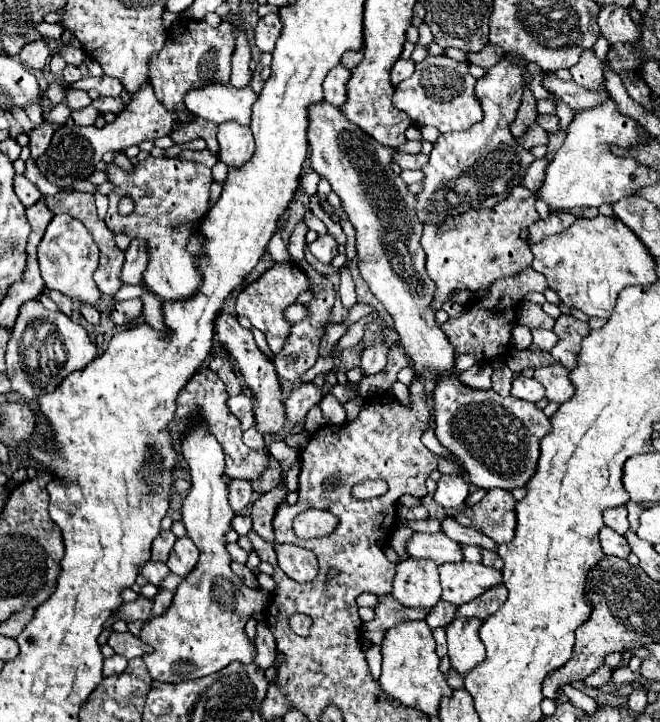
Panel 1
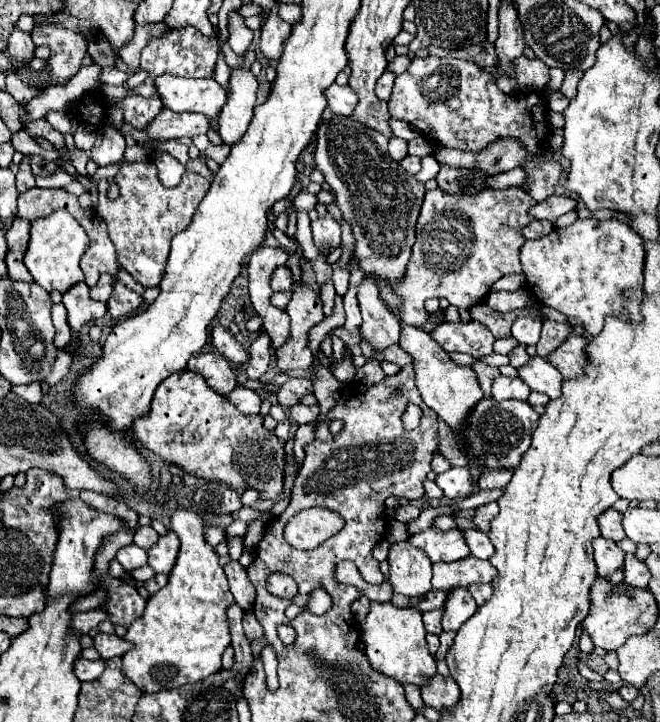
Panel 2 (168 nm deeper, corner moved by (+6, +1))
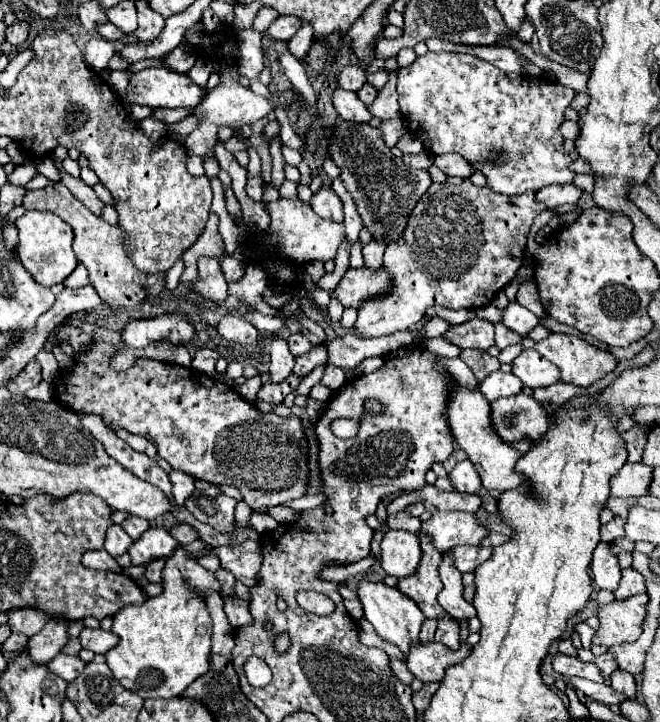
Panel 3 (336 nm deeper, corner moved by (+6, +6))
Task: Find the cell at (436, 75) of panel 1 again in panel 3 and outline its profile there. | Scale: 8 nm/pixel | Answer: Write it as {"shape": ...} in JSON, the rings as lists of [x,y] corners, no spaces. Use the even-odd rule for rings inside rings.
{"shape":[[[427,52],[407,68],[399,68],[397,92],[401,114],[411,124],[411,130],[419,136],[425,150],[433,154],[461,154],[487,178],[491,190],[513,196],[523,194],[525,190],[541,190],[549,184],[573,182],[575,172],[569,168],[573,158],[565,152],[563,136],[559,132],[559,126],[565,122],[565,110],[577,94],[573,88],[531,76],[511,80],[499,68],[469,54]]]}

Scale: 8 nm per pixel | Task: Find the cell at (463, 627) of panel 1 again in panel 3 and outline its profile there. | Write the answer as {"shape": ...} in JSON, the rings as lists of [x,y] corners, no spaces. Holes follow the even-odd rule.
{"shape":[[[449,552],[443,554],[441,564],[439,564],[439,578],[443,582],[443,590],[439,594],[439,604],[445,608],[449,616],[455,620],[469,620],[477,614],[475,606],[463,600],[463,582],[461,582],[461,572],[457,572]]]}

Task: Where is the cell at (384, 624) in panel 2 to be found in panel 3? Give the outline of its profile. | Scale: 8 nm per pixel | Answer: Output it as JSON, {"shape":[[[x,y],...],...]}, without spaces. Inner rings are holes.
{"shape":[[[357,580],[357,596],[363,604],[365,618],[373,624],[373,628],[377,630],[379,636],[383,636],[385,640],[397,644],[403,650],[403,654],[409,652],[407,650],[409,644],[417,644],[419,628],[421,628],[425,616],[411,598],[407,598],[397,588],[391,588],[383,582],[371,582],[371,580]]]}

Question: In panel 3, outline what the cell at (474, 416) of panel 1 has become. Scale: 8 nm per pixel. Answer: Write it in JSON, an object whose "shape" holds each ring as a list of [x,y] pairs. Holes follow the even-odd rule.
{"shape":[[[515,394],[513,398],[501,398],[501,400],[495,400],[491,404],[491,418],[493,418],[493,428],[495,432],[507,442],[507,444],[515,444],[517,440],[523,440],[523,438],[535,438],[535,436],[541,436],[543,432],[549,430],[551,426],[551,414],[541,408],[533,396],[527,396],[527,394]]]}

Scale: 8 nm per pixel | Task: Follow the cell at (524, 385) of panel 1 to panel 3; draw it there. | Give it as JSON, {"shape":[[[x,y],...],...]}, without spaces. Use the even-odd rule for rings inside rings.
{"shape":[[[497,370],[497,372],[489,374],[489,376],[481,382],[479,390],[481,390],[481,394],[483,394],[489,402],[495,402],[497,398],[507,398],[507,396],[519,394],[519,392],[521,392],[521,386],[523,386],[523,384],[521,384],[521,380],[517,380],[515,374]]]}

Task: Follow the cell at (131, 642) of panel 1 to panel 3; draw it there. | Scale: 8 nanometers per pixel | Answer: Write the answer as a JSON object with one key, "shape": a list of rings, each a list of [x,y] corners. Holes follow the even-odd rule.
{"shape":[[[83,628],[79,634],[81,646],[95,652],[95,654],[105,654],[109,648],[117,646],[117,636],[113,636],[113,632],[101,630],[101,628]]]}

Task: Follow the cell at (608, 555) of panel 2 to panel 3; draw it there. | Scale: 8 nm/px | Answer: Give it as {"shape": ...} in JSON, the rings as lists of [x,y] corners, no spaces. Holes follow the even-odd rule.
{"shape":[[[597,544],[591,560],[591,576],[593,584],[601,590],[615,590],[621,580],[621,568],[617,564],[617,556],[611,554],[609,544]]]}

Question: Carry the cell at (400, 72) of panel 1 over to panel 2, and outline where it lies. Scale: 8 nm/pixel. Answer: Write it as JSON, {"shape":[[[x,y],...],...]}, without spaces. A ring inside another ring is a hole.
{"shape":[[[385,71],[383,75],[381,75],[381,79],[377,81],[377,87],[375,87],[375,93],[377,93],[377,97],[381,97],[381,99],[385,99],[385,101],[389,101],[389,97],[391,97],[391,91],[393,91],[393,83],[395,83],[395,73],[393,71]]]}

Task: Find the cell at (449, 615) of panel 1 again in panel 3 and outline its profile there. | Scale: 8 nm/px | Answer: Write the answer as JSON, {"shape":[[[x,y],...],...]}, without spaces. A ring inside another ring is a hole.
{"shape":[[[453,618],[439,620],[437,632],[435,632],[435,642],[445,644],[449,650],[459,650],[461,640],[459,640],[459,624]]]}

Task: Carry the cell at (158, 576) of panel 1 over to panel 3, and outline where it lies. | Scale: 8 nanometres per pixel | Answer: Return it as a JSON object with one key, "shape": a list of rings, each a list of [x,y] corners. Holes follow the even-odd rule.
{"shape":[[[119,524],[109,526],[109,530],[107,530],[107,534],[105,534],[105,550],[107,550],[113,558],[125,554],[131,542],[133,542],[133,540],[129,538],[129,534],[123,532],[123,528],[121,528]]]}

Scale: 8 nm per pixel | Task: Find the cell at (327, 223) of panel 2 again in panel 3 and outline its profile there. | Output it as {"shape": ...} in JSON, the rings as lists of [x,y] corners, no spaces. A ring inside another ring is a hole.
{"shape":[[[321,186],[313,194],[313,198],[311,198],[311,206],[313,206],[313,210],[321,218],[329,218],[329,220],[335,220],[335,222],[343,222],[343,202],[333,192],[333,188]]]}

